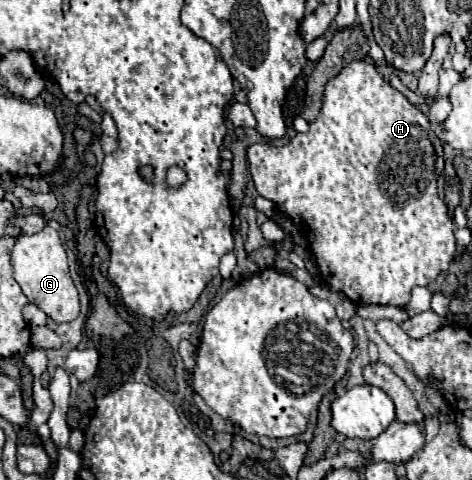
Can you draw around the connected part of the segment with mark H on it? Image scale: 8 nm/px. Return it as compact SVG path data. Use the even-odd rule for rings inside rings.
M352 62L340 70L332 80L328 80L324 88L324 100L322 110L318 118L310 124L310 130L306 134L296 134L286 146L270 146L270 144L252 144L248 148L248 170L254 180L258 196L274 202L280 212L288 214L294 224L300 224L304 238L308 238L308 244L314 252L314 258L318 262L318 268L322 272L322 278L328 282L332 290L344 292L352 302L356 304L390 304L404 308L410 302L410 292L414 286L426 286L436 280L440 272L446 272L450 262L454 260L456 252L456 240L454 240L454 222L448 216L446 202L438 196L436 190L436 178L438 178L438 156L434 152L434 146L428 138L430 122L428 118L412 106L398 90L394 90L388 82L382 80L382 76L376 72L372 62Z

